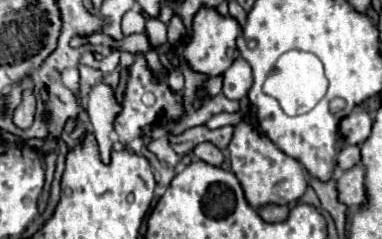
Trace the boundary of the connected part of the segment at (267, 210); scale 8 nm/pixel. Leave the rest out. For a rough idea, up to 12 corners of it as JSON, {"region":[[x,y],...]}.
{"region":[[264,204],[258,214],[266,222],[280,222],[290,208],[280,204]]}

